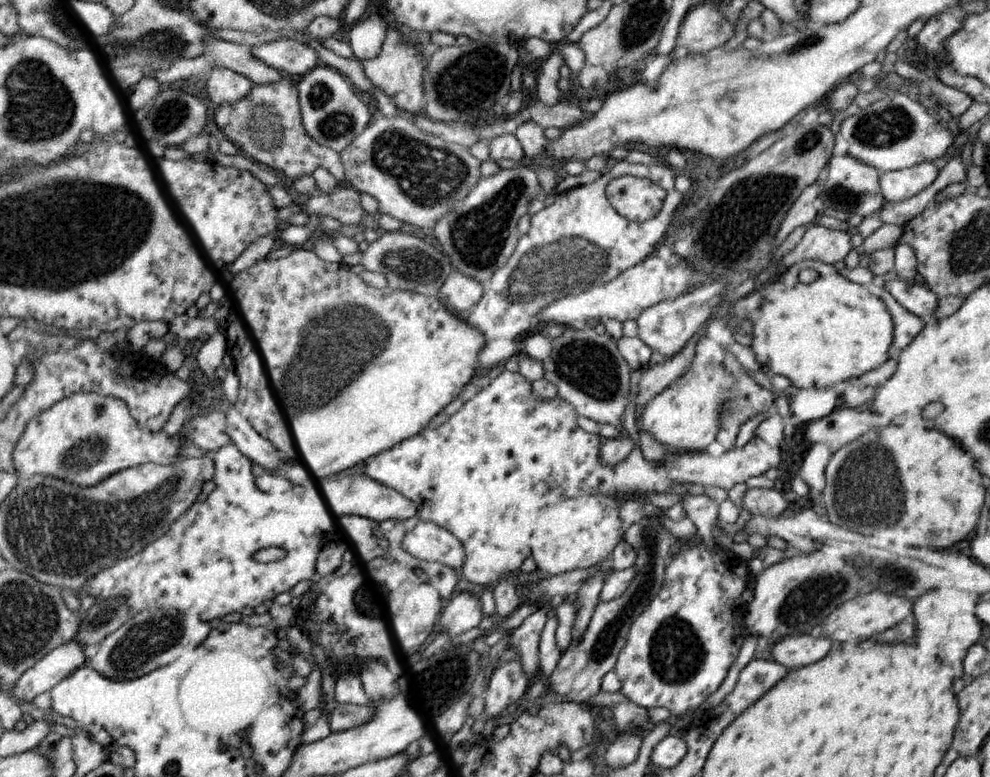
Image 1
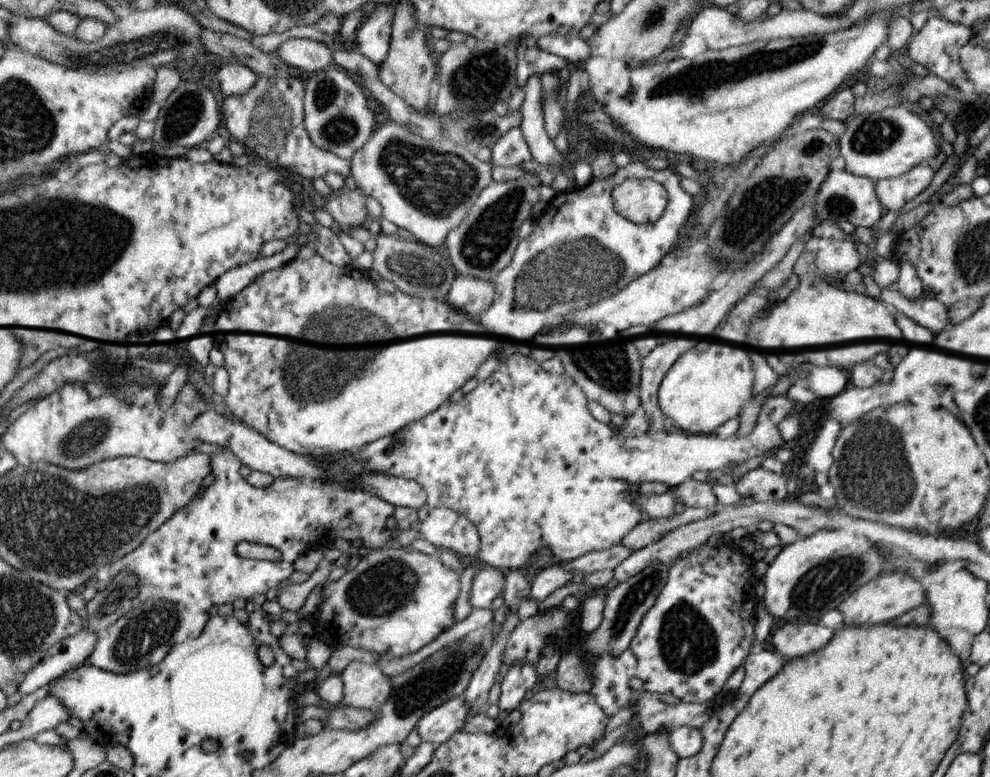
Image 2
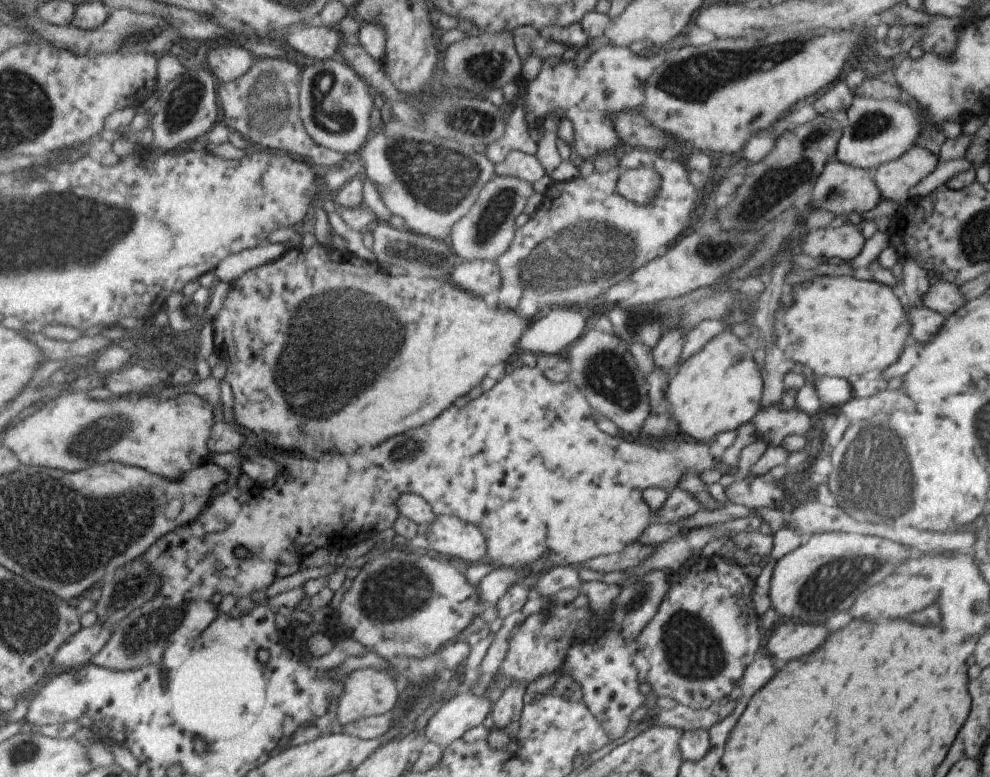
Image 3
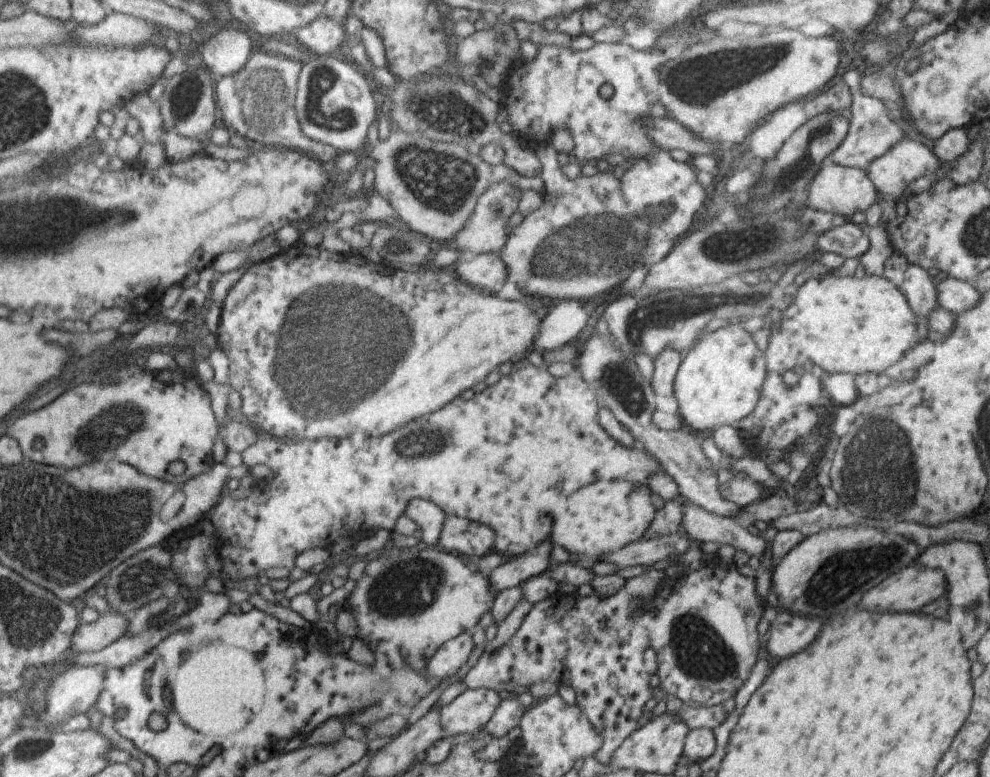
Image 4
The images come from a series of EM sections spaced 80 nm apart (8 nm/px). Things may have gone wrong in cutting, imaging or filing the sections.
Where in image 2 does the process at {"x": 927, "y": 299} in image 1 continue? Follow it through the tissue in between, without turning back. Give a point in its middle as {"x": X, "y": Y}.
{"x": 929, "y": 313}

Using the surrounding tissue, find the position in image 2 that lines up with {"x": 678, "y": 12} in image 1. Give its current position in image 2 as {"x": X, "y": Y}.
{"x": 681, "y": 14}

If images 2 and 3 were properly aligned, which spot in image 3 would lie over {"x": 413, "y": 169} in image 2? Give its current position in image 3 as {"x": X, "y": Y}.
{"x": 413, "y": 161}

